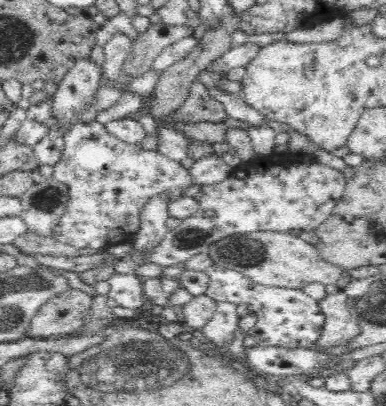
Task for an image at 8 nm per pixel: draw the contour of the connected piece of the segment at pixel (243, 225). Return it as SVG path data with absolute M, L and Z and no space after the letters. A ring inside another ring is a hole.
M308 153L270 154L263 156L263 161L249 161L243 169L245 179L241 187L241 164L237 171L218 184L205 185L195 195L198 208L191 217L175 229L168 228L167 233L150 249L142 253L144 263L155 265L176 266L184 263L195 254L206 250L216 241L243 235L255 231L276 231L294 236L304 231L314 231L330 215L335 204L341 199L346 185L342 170L335 169L316 161ZM251 165L255 165L251 169Z

